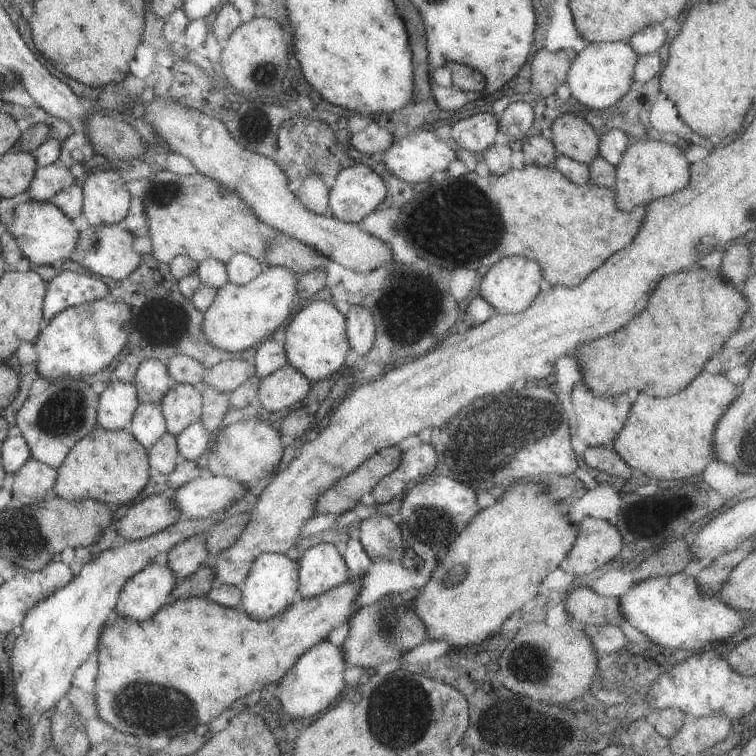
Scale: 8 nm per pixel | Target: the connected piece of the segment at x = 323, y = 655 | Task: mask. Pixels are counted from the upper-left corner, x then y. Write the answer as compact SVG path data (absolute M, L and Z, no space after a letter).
M325 639L307 650L275 686L277 689L275 690L275 700L279 702L283 714L287 714L289 718L304 719L325 711L339 696L339 692L344 686L343 664L340 646L332 646Z

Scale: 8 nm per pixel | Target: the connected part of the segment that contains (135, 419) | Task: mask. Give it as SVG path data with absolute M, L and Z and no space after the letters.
M138 403L124 430L143 449L149 448L165 433L164 419L158 404Z

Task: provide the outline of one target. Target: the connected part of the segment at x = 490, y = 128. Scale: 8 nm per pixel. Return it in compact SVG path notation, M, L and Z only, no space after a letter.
M489 113L463 118L451 126L451 144L458 149L481 153L494 144L498 122Z

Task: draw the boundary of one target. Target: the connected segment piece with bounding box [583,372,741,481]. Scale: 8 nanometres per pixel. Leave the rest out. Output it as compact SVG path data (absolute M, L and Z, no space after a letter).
M699 374L693 378L683 390L665 396L665 398L651 398L639 394L629 410L625 423L616 438L606 447L595 446L586 449L583 454L585 465L592 470L600 471L611 477L627 481L632 476L643 474L657 481L685 480L691 476L699 475L714 459L712 439L719 418L740 394L740 388L733 385L721 374Z

